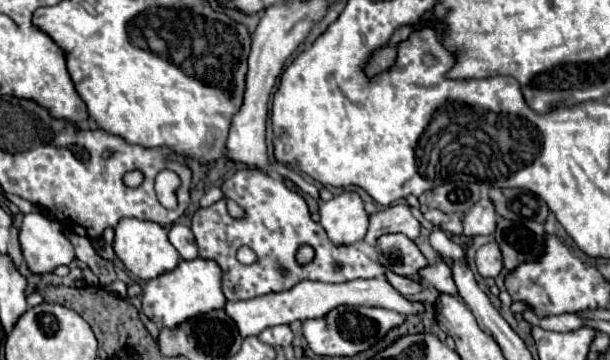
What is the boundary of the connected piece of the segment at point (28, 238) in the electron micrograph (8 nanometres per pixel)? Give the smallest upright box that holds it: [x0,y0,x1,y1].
[20,211,74,275]

